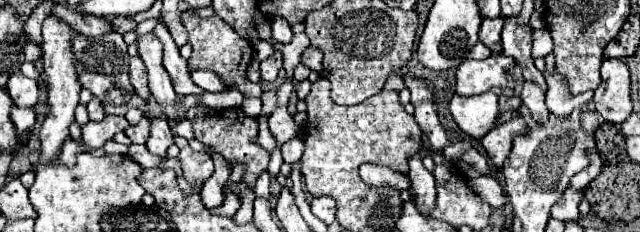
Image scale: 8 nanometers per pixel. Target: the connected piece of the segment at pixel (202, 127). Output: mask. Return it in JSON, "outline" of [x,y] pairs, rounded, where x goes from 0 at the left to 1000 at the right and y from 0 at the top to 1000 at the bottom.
{"outline":[[[352,470],[352,478],[327,478],[327,487],[308,487],[308,504],[302,513],[302,573],[305,599],[317,616],[320,651],[330,659],[345,659],[358,711],[358,728],[364,728],[370,703],[380,711],[380,789],[389,815],[398,815],[398,789],[405,772],[408,746],[417,737],[420,711],[420,659],[398,616],[405,565],[405,530],[402,504],[389,504],[383,496],[380,470]]]}

